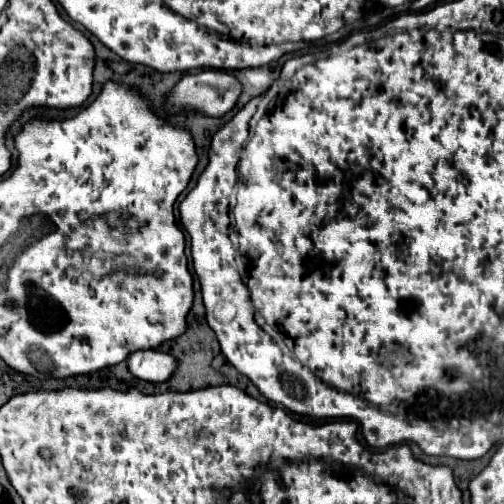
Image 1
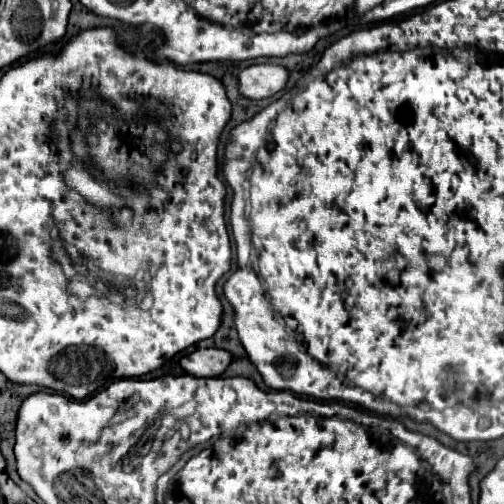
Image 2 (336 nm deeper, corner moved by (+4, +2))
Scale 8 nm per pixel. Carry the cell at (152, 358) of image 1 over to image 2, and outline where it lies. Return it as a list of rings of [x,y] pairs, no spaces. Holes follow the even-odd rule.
[[[198,348],[182,356],[180,366],[190,376],[220,376],[230,364],[232,356],[220,348]]]

